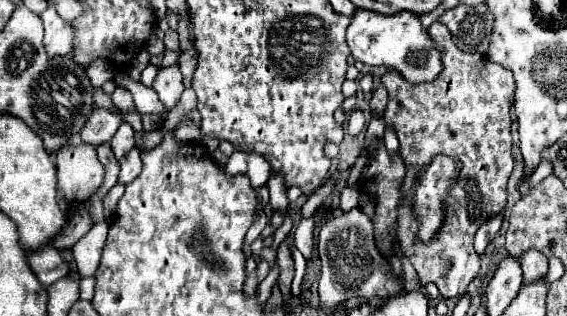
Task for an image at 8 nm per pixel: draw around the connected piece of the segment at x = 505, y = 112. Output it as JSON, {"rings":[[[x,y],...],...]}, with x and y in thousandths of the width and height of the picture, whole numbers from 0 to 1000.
{"rings":[[[769,66],[765,79],[758,79],[755,111],[758,111],[762,136],[769,142],[769,155],[780,168],[780,180],[776,180],[780,225],[776,225],[772,250],[751,256],[751,263],[723,263],[702,225],[688,218],[684,231],[677,231],[674,269],[684,282],[684,332],[677,345],[677,377],[681,377],[681,396],[698,408],[698,427],[702,427],[705,465],[709,465],[709,503],[720,522],[720,554],[716,554],[720,592],[727,585],[737,535],[744,522],[751,522],[758,509],[758,497],[769,484],[790,484],[797,497],[808,497],[815,509],[815,547],[808,554],[808,573],[797,592],[787,699],[783,699],[783,718],[776,725],[772,750],[758,775],[727,782],[737,712],[734,712],[730,674],[720,655],[720,636],[713,636],[705,655],[705,680],[702,680],[702,769],[709,775],[705,794],[723,820],[723,832],[730,839],[730,851],[737,864],[737,883],[748,902],[765,896],[776,915],[776,934],[783,946],[790,946],[790,940],[811,946],[822,934],[825,896],[847,858],[847,813],[832,782],[836,737],[861,687],[885,674],[889,649],[892,649],[892,579],[899,566],[903,516],[907,516],[903,484],[899,484],[899,472],[903,472],[899,396],[903,396],[903,339],[910,320],[910,307],[907,307],[910,269],[907,269],[907,244],[896,218],[861,193],[847,168],[811,161],[797,130],[797,104],[780,73]]]}

